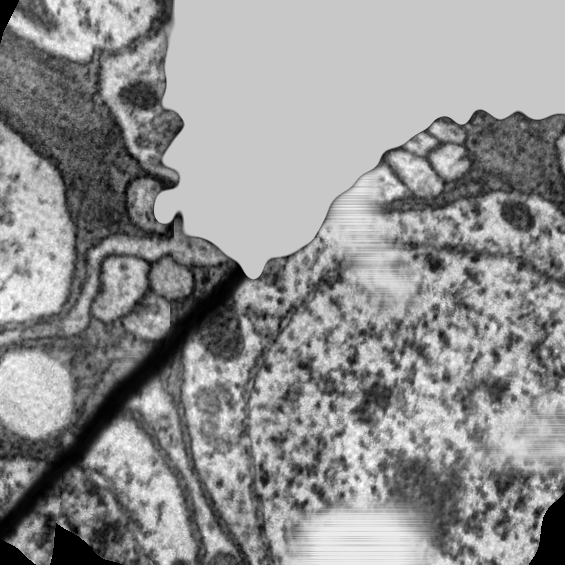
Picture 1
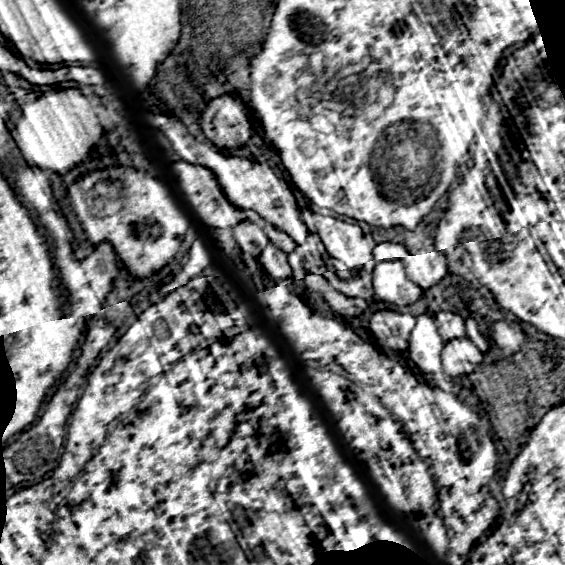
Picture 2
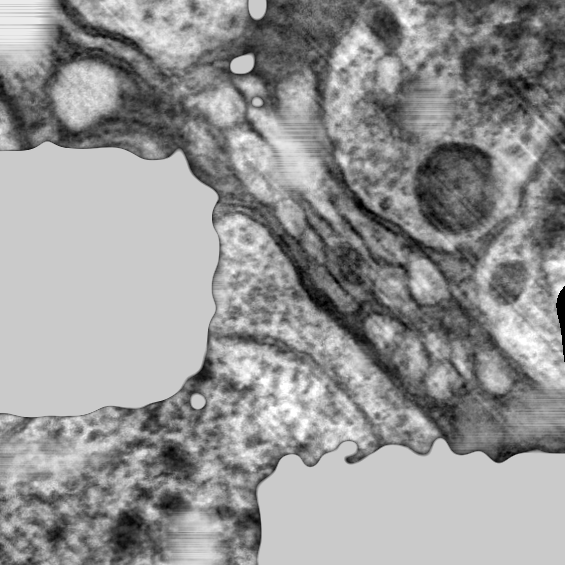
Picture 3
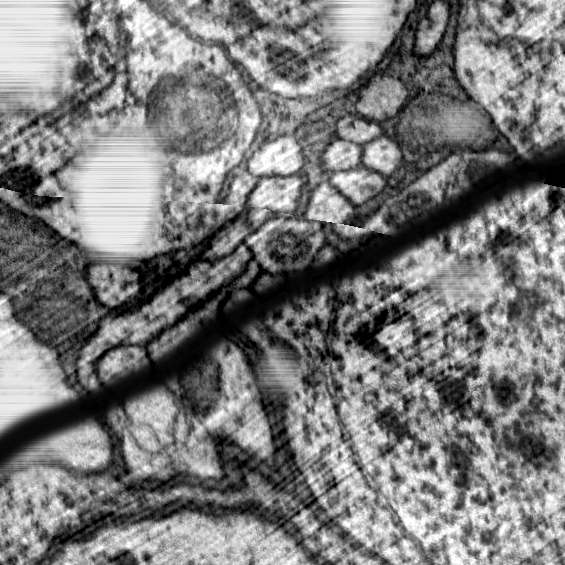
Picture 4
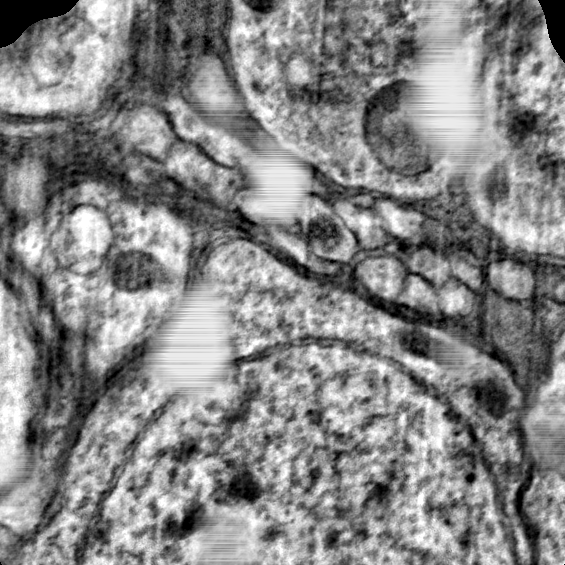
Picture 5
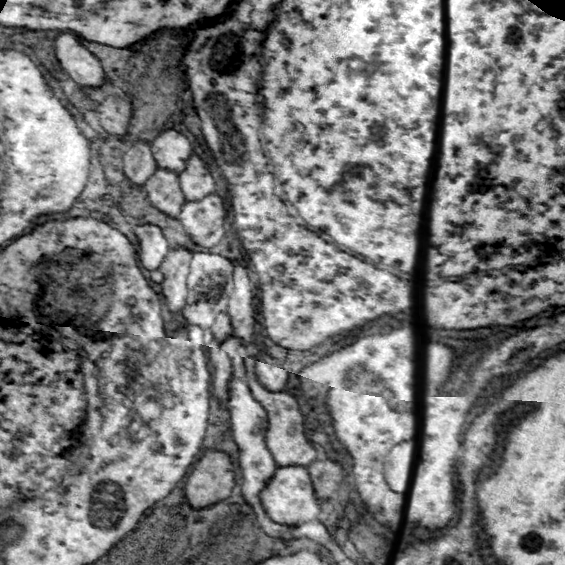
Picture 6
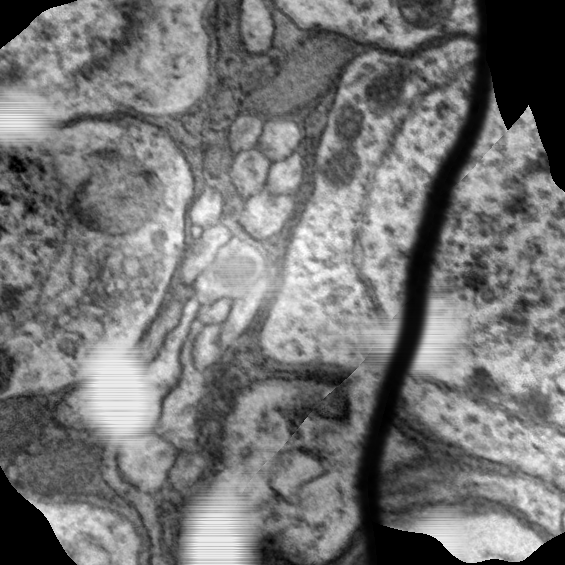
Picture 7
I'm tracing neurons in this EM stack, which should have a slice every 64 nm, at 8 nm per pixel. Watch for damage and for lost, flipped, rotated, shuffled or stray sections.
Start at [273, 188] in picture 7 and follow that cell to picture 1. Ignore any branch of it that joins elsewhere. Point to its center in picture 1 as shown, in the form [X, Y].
[414, 171]

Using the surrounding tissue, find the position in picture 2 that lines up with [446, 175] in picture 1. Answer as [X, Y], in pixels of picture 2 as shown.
[450, 370]

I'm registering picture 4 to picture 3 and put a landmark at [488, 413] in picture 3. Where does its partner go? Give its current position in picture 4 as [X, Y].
[426, 110]

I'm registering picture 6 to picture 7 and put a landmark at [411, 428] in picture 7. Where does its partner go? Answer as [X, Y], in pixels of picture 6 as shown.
[452, 329]

